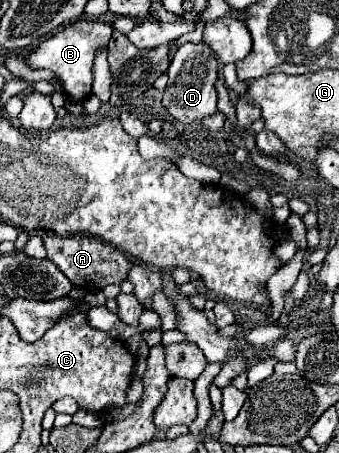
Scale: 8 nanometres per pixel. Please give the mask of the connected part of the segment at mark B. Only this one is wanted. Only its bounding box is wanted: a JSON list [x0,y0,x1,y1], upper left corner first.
[24,19,112,103]

